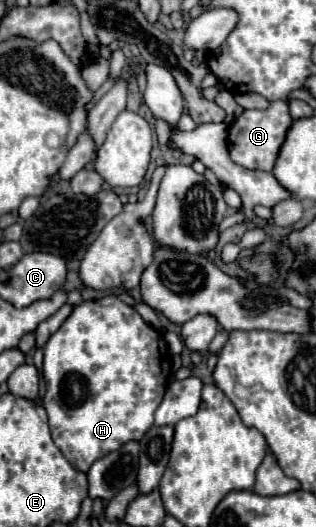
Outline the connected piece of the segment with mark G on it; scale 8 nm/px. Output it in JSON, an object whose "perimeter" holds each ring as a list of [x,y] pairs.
{"perimeter":[[[283,100],[271,102],[265,110],[245,110],[229,128],[231,160],[243,168],[271,172],[291,124],[293,118],[289,116],[289,104]]]}

